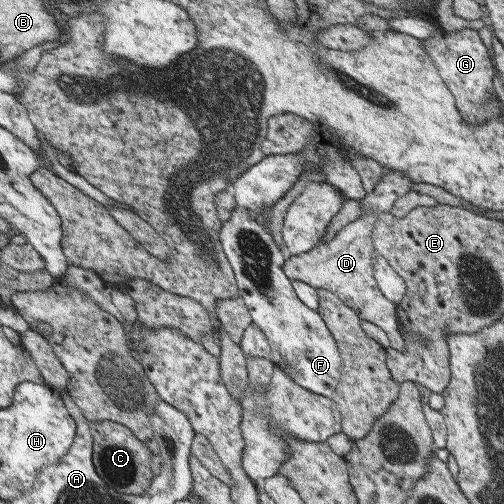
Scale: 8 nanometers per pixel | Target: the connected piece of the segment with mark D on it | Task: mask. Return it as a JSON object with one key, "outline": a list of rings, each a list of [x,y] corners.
{"outline":[[[386,170],[386,173],[377,181],[377,186],[366,194],[365,199],[359,202],[363,212],[354,221],[338,232],[338,235],[327,243],[320,243],[313,250],[305,254],[292,255],[284,264],[286,275],[292,280],[301,280],[313,286],[314,289],[323,288],[340,296],[348,305],[359,313],[361,320],[376,324],[385,336],[388,336],[390,347],[403,352],[405,345],[398,332],[398,318],[396,306],[382,295],[373,276],[372,253],[375,253],[374,243],[371,242],[374,222],[378,214],[391,212],[392,204],[397,197],[410,192],[412,182],[403,173]]]}

